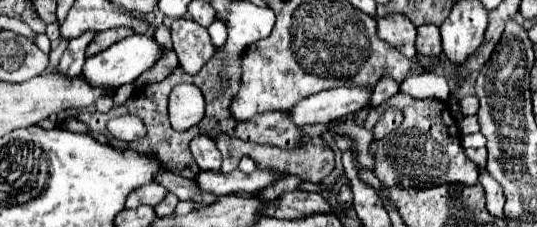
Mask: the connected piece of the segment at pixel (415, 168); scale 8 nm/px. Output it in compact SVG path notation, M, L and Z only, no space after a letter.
M399 91L381 105L371 107L363 123L369 131L373 129L385 107L399 107L405 113L405 119L399 129L395 129L389 137L371 143L371 149L375 151L375 175L379 181L383 181L385 185L403 185L419 189L455 181L465 185L477 183L479 169L475 163L467 161L463 153L463 147L459 143L457 121L453 119L447 103L439 99L415 99Z

